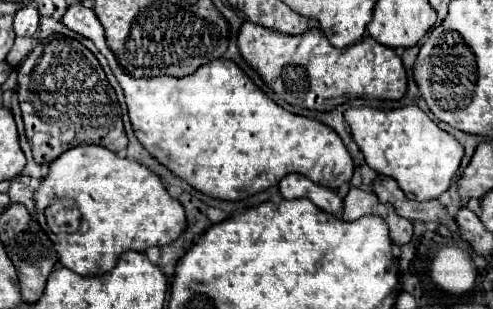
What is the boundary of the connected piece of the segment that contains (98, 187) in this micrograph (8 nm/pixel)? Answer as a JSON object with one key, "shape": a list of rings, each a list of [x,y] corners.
{"shape":[[[83,144],[69,148],[59,160],[53,160],[49,168],[49,176],[43,178],[41,188],[35,192],[37,212],[43,214],[45,208],[59,198],[71,198],[79,206],[81,226],[77,232],[53,234],[49,230],[51,242],[59,252],[59,262],[77,274],[107,274],[115,268],[123,252],[145,252],[151,246],[171,244],[187,228],[185,208],[179,200],[169,196],[155,172],[135,160],[121,158],[103,146]]]}

